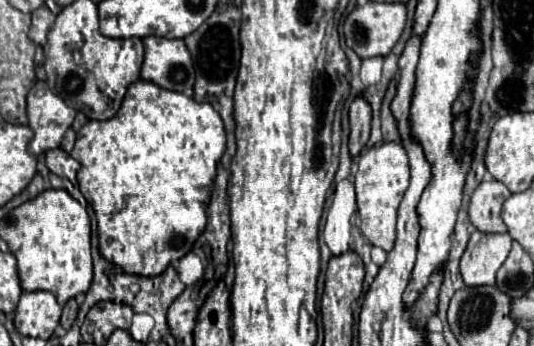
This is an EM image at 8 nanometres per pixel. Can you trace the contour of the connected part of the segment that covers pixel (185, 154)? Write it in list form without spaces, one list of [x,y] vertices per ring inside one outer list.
[[[143,80],[129,86],[113,120],[99,124],[97,120],[89,120],[79,130],[70,155],[81,162],[77,182],[81,194],[95,210],[99,250],[103,258],[121,266],[127,274],[153,278],[165,272],[171,262],[177,262],[191,252],[193,242],[207,224],[213,178],[223,152],[223,120],[211,104],[199,104],[181,92],[171,92]]]

